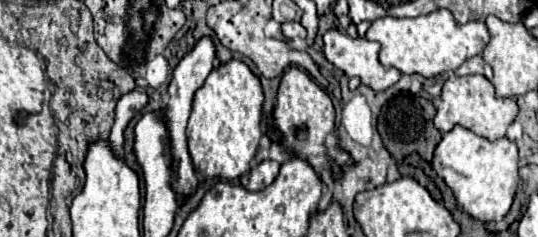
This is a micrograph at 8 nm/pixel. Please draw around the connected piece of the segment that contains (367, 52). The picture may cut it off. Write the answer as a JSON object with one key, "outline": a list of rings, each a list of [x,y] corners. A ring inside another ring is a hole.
{"outline":[[[328,30],[324,34],[324,56],[330,64],[348,76],[358,76],[362,84],[380,92],[400,80],[396,68],[386,68],[378,62],[378,42],[366,38],[350,38],[340,30]]]}

